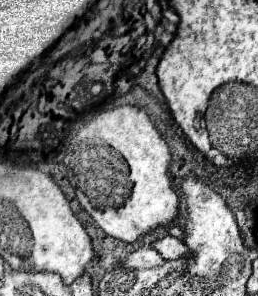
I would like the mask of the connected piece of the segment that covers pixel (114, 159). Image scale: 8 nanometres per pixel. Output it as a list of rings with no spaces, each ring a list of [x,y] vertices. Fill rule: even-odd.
[[[120,105],[102,111],[90,123],[82,125],[78,133],[66,145],[64,161],[68,171],[68,181],[76,191],[82,209],[100,225],[100,229],[120,241],[134,243],[158,225],[170,225],[178,217],[178,195],[172,189],[170,169],[170,149],[152,125],[144,109],[134,105]]]

